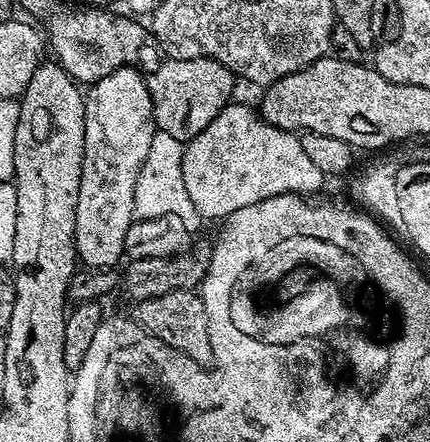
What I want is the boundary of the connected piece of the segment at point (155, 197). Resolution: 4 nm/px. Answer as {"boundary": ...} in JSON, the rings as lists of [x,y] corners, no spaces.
{"boundary":[[[158,130],[152,137],[151,150],[147,154],[136,181],[133,213],[136,219],[155,219],[163,215],[177,216],[186,225],[188,232],[195,234],[203,225],[203,219],[198,209],[195,208],[195,204],[192,203],[187,186],[183,181],[183,154],[184,145],[177,137]]]}

